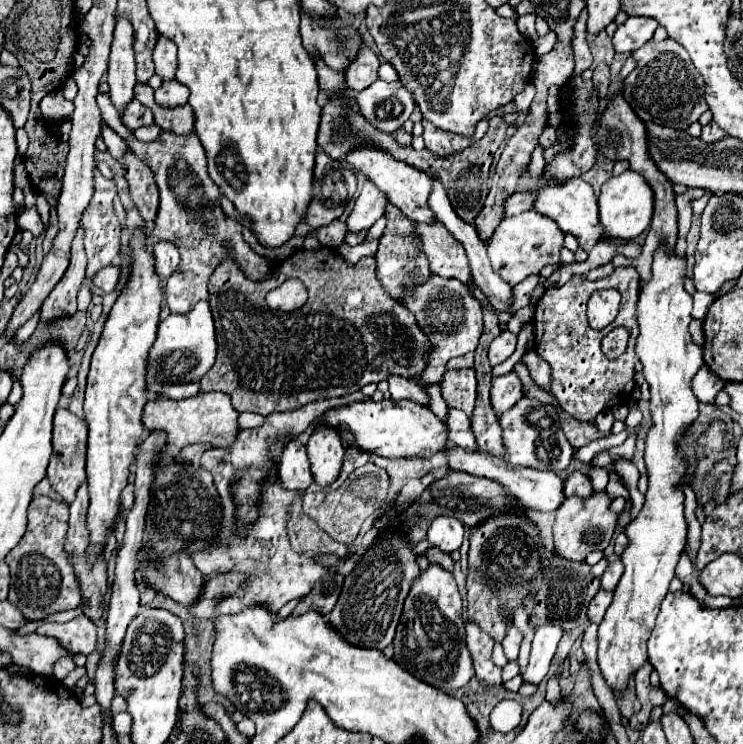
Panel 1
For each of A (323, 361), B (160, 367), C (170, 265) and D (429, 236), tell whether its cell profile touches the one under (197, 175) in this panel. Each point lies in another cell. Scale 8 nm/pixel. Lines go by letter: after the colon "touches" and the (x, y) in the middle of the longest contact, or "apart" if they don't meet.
A: touches (239, 269)
B: touches (190, 309)
C: touches (178, 252)
D: apart

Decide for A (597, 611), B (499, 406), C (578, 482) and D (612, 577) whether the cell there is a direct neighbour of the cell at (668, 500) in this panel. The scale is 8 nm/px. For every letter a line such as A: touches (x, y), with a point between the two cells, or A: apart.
A: touches (607, 608)
B: apart
C: apart
D: touches (621, 575)

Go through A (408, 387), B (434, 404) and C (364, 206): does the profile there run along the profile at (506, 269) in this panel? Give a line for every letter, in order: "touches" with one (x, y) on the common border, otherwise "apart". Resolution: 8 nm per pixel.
A: apart
B: apart
C: apart

